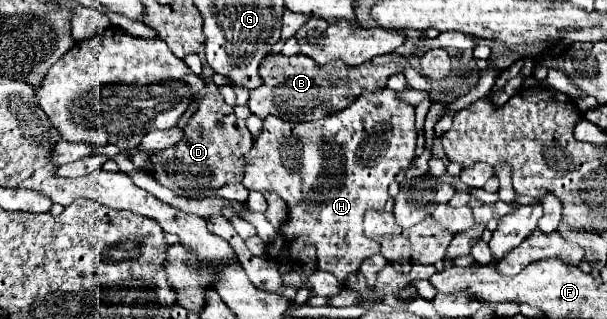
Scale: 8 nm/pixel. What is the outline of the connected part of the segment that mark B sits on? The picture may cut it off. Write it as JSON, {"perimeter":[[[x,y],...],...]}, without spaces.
{"perimeter":[[[282,53],[268,55],[268,59],[260,63],[260,75],[264,83],[256,91],[250,91],[248,107],[252,115],[260,119],[276,115],[284,121],[294,123],[316,121],[346,109],[346,105],[350,105],[364,91],[384,89],[386,81],[402,71],[404,71],[402,63],[386,63],[386,65],[362,63],[360,67],[346,67],[346,63],[342,61],[318,65],[314,63],[314,59],[308,59],[306,55],[292,55],[292,57],[286,57]]]}

